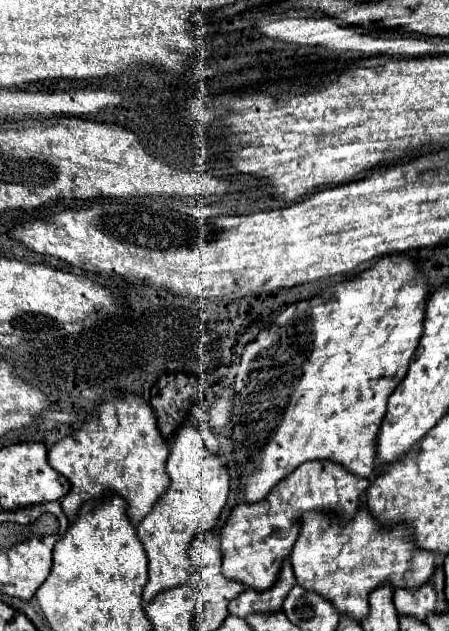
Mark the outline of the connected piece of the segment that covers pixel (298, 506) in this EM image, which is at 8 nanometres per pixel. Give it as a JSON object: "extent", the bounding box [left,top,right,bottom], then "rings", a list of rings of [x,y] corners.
{"extent":[223,461,369,591],"rings":[[[307,461],[299,465],[291,475],[281,479],[265,499],[257,503],[239,501],[231,511],[223,531],[223,575],[233,581],[241,581],[257,591],[267,591],[277,581],[283,561],[289,557],[293,543],[301,529],[301,515],[311,509],[343,511],[343,519],[351,519],[359,509],[363,493],[369,487],[369,479],[351,475],[343,465],[333,461]]]}

